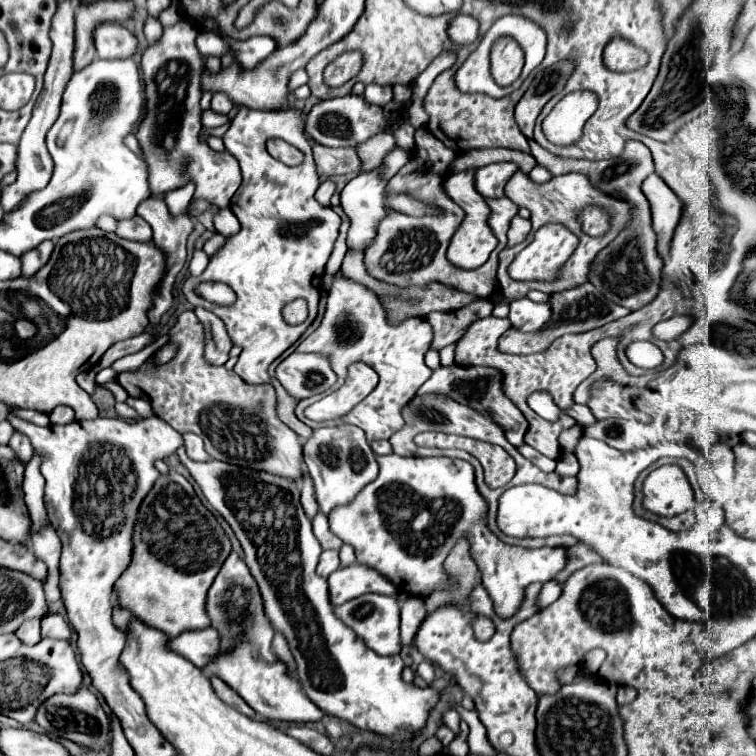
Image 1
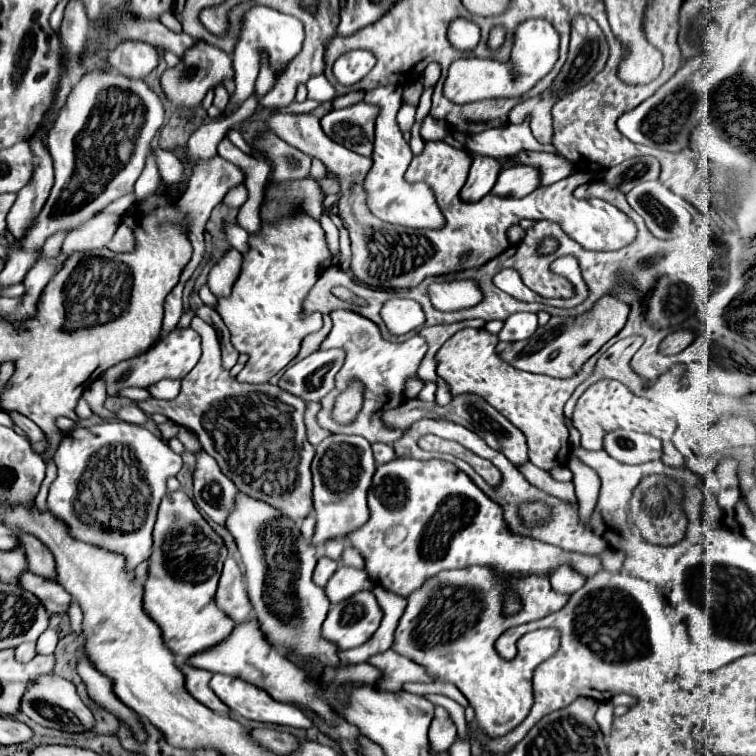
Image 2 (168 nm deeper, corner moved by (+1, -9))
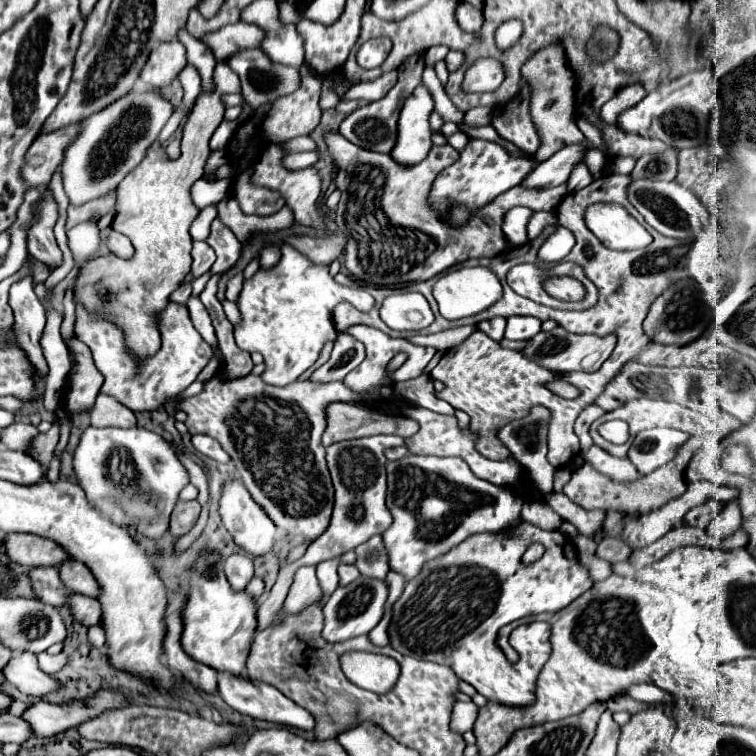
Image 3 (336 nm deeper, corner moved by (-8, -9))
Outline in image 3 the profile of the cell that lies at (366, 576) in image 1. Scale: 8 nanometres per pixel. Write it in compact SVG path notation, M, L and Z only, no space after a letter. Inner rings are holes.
M339 564L339 584L347 584L347 582L353 582L355 578L359 578L359 570L351 564Z

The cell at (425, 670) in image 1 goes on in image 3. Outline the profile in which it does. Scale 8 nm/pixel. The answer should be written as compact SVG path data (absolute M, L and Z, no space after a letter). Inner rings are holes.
M457 702L455 712L451 716L451 728L459 734L471 730L477 720L477 712L479 712L479 708L475 702Z

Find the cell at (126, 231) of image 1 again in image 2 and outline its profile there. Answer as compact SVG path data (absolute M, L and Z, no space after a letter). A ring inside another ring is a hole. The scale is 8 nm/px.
M120 224L118 230L116 230L116 234L114 234L114 238L106 246L110 250L114 250L114 252L132 252L134 244L136 244L136 238L134 238L132 228L128 228L126 224Z

